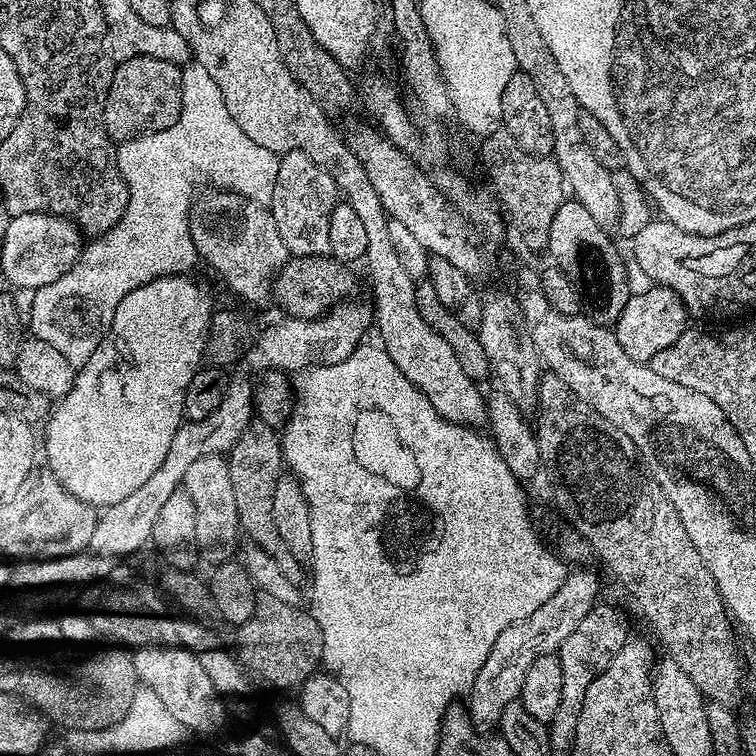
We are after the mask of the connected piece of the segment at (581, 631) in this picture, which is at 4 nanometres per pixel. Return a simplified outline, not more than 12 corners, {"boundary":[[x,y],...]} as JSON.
{"boundary":[[594,605],[556,654],[562,697],[549,724],[571,749],[590,682],[629,636],[619,612]]}

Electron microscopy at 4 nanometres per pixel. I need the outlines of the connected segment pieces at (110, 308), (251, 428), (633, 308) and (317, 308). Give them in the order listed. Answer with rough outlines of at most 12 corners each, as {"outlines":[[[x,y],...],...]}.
{"outlines":[[[201,64],[182,114],[116,148],[122,218],[31,293],[31,335],[76,370],[130,290],[198,264],[199,180],[271,205]],[[254,418],[226,453],[243,535],[289,576],[301,561],[276,537],[269,497],[282,456],[252,440],[277,429]],[[674,290],[629,295],[614,325],[639,364],[674,346],[690,326]],[[292,256],[272,281],[285,317],[315,320],[356,288],[347,263]]]}

